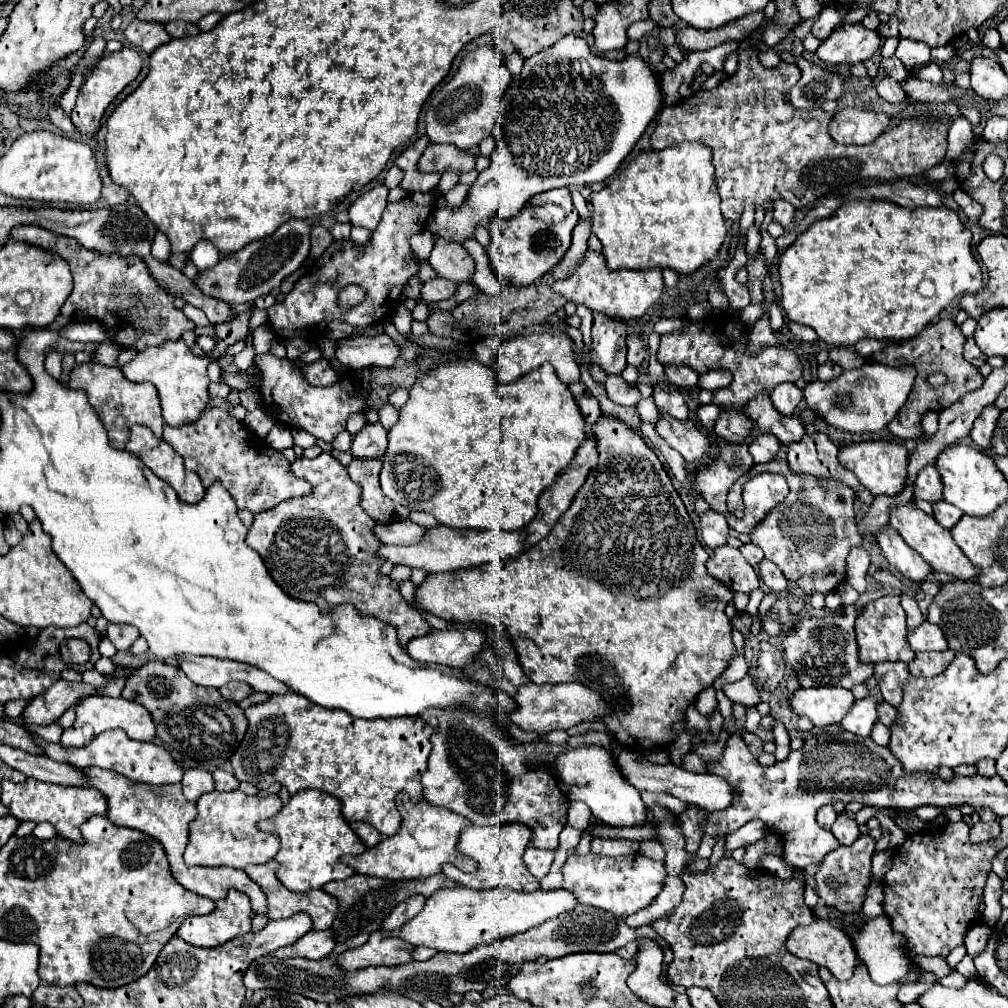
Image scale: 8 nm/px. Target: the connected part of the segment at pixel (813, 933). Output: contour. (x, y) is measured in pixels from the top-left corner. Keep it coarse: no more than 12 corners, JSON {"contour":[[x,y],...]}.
{"contour":[[826,919],[796,927],[786,943],[800,959],[846,981],[856,967],[850,937]]}

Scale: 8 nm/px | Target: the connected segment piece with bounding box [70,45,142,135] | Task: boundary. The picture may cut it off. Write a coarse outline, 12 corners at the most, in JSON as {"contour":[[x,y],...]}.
{"contour":[[106,53],[78,91],[72,123],[96,135],[108,105],[138,77],[142,57]]}

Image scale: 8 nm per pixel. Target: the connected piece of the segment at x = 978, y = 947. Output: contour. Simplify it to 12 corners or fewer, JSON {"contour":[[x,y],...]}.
{"contour":[[986,923],[969,929],[964,940],[966,953],[986,949],[992,927]]}

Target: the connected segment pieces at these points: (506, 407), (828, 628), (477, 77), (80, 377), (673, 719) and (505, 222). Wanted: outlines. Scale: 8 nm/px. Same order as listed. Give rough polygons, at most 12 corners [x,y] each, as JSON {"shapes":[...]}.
{"shapes":[[[548,362],[410,389],[380,473],[442,525],[518,531],[586,439]],[[856,611],[796,623],[786,659],[802,687],[844,687],[874,675],[862,663]],[[494,47],[462,59],[426,111],[428,139],[490,137],[512,75]],[[78,365],[68,379],[88,393],[110,445],[124,449],[130,427],[162,437],[158,391],[118,367]],[[624,421],[552,533],[428,575],[628,749],[736,657],[732,591]],[[570,189],[538,193],[518,217],[490,219],[488,257],[532,285],[566,253]]]}

